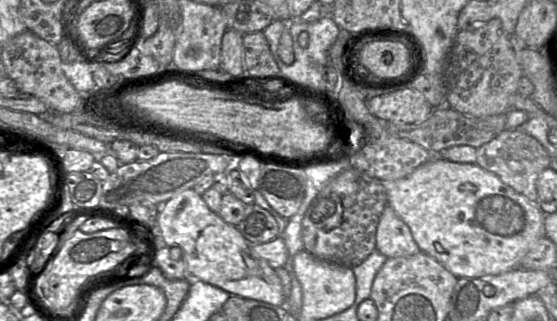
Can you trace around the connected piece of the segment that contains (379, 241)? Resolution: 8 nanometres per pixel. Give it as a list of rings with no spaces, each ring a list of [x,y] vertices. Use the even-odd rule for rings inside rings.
[[[388,204],[377,227],[376,249],[387,258],[408,257],[421,251],[409,227]]]

